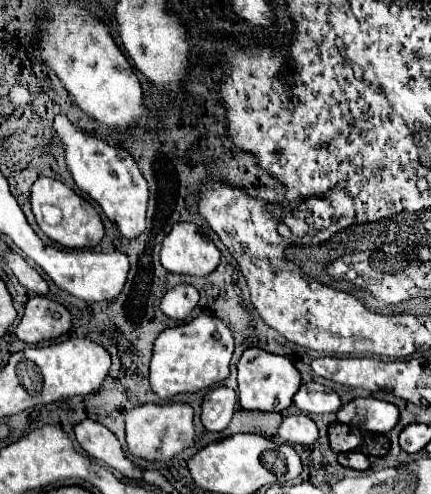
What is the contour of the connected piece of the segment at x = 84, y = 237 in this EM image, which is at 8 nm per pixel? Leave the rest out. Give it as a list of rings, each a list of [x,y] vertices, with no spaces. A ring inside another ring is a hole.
[[[38,178],[32,186],[30,192],[30,204],[32,204],[32,212],[36,216],[36,222],[40,226],[40,230],[52,238],[54,242],[58,242],[64,248],[92,248],[96,246],[102,236],[104,236],[104,226],[102,226],[102,218],[100,214],[94,210],[94,206],[90,202],[86,202],[82,196],[78,196],[72,188],[68,188],[66,184],[62,184],[60,180],[54,178]],[[42,206],[56,206],[62,210],[62,220],[56,226],[50,226],[42,220]]]

